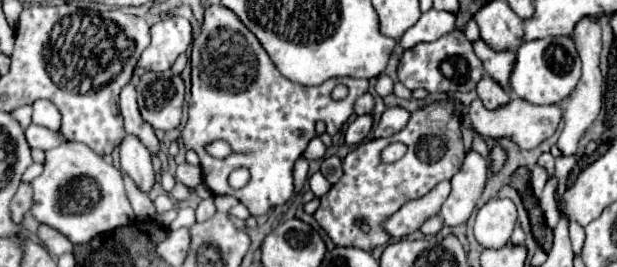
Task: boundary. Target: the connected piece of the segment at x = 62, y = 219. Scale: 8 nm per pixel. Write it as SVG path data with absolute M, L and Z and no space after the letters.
M66 141L46 151L44 171L30 185L34 193L32 217L38 223L54 227L76 245L88 243L94 235L128 225L134 219L134 211L124 193L122 173L84 143Z

